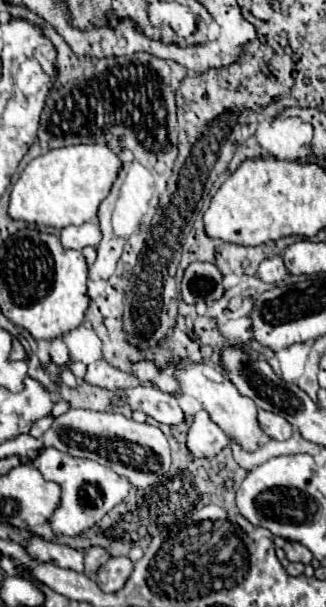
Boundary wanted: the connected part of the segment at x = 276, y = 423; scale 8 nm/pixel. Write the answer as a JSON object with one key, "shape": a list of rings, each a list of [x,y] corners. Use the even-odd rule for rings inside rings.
{"shape":[[[259,410],[259,424],[263,432],[273,440],[287,440],[293,434],[293,426],[285,418],[267,410]]]}

